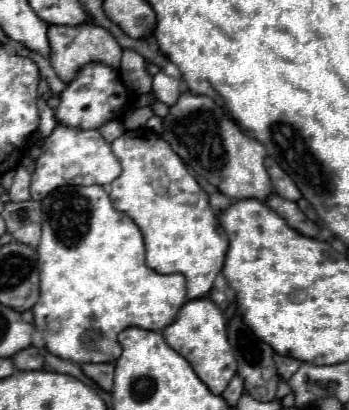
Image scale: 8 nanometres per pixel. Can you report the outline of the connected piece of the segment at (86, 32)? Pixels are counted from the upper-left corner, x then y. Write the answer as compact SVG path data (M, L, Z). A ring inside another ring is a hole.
M50 24L48 26L48 42L50 42L50 64L56 70L56 74L64 80L70 82L76 72L90 64L90 62L102 62L108 64L112 68L120 66L120 58L122 58L122 48L118 46L118 42L114 40L114 36L96 24L78 24L78 26L56 26Z

